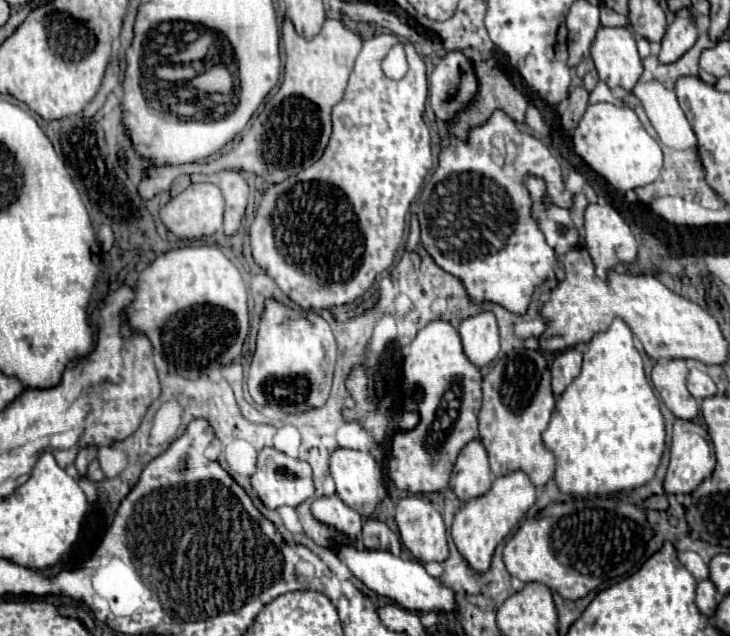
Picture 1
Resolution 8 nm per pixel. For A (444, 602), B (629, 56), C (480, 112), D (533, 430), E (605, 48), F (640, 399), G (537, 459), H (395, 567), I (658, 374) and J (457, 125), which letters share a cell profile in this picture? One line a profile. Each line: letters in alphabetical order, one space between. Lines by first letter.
A H
B E
C J
D G
F
I

